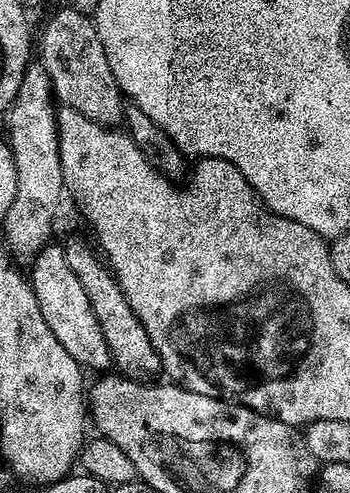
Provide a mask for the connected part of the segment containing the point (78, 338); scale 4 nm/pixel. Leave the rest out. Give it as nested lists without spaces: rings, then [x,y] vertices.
[[[50,245],[43,248],[31,260],[31,267],[33,267],[31,282],[35,301],[39,301],[43,321],[47,321],[59,345],[63,345],[63,349],[67,349],[67,353],[75,357],[75,361],[82,369],[88,369],[90,372],[97,371],[96,373],[104,372],[113,362],[111,349],[107,347],[107,337],[103,337],[103,329],[99,327],[95,309],[91,307],[91,301],[83,290],[83,281],[79,281],[79,277],[67,262],[64,246]]]

